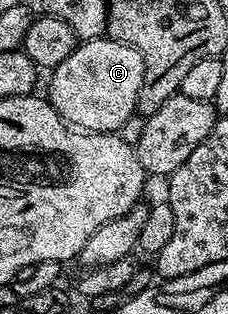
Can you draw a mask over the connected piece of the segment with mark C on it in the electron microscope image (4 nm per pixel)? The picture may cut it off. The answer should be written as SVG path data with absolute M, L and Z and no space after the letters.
M94 38L88 42L80 41L75 51L57 68L50 71L51 83L47 86L45 97L55 111L62 116L63 121L72 128L78 128L83 132L93 134L110 134L118 132L121 124L129 120L129 116L137 113L137 92L141 92L141 80L143 79L143 57L137 48L133 48L124 42L118 42L116 38Z

